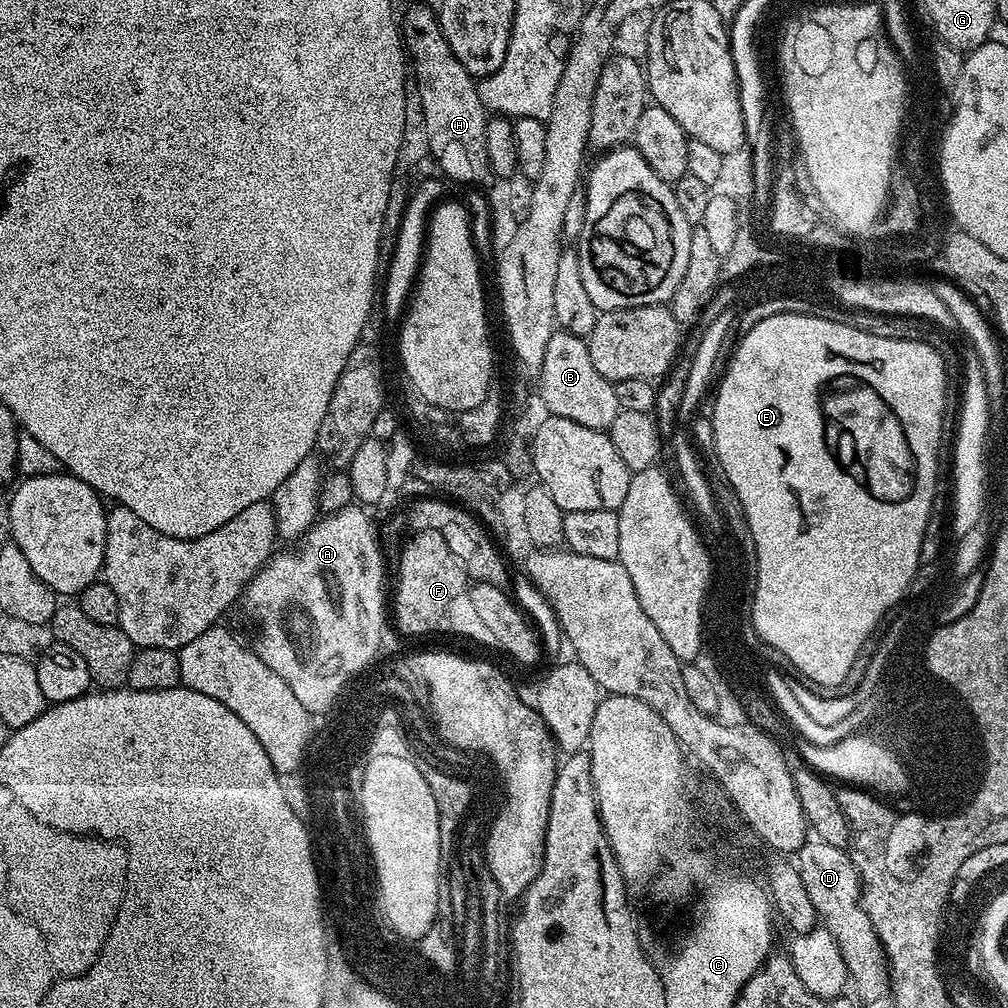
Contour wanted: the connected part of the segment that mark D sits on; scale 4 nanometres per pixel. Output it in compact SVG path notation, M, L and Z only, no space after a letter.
M815 838L809 839L794 854L796 873L802 878L802 886L806 886L806 894L810 894L810 902L814 902L814 910L819 923L837 942L845 966L849 974L851 985L855 986L857 996L866 1004L872 1006L884 999L890 992L890 973L887 965L887 957L880 945L880 939L874 930L870 918L866 914L862 903L862 885L860 875L856 873L856 867L851 855L845 849L838 846L830 846L826 842Z

